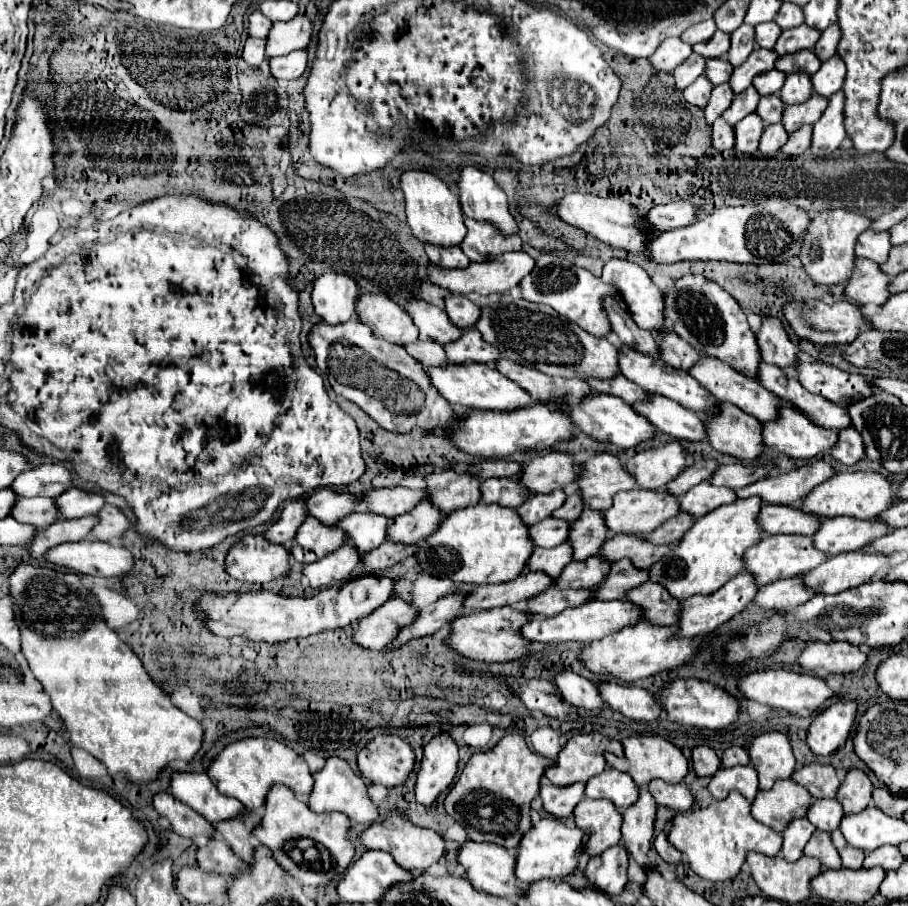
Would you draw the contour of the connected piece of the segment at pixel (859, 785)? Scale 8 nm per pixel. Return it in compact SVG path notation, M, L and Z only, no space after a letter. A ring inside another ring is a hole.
M849 769L839 785L835 799L843 805L845 813L859 813L871 803L873 783L863 769Z

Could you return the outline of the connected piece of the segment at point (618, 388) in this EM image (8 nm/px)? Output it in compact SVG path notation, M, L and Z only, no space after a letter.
M621 373L615 375L615 379L609 379L609 381L603 381L603 383L599 383L597 379L587 379L587 383L593 391L621 397L625 403L635 403L635 401L647 399L647 393L639 385L635 385L633 381L625 379Z

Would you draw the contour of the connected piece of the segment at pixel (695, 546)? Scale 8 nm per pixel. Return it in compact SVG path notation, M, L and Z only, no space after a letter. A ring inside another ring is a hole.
M755 497L737 499L735 503L717 507L703 519L697 519L695 525L683 535L679 547L649 567L651 581L661 583L673 597L681 601L695 593L709 595L723 587L743 569L743 555L747 549L759 543L765 535L757 519L761 505L763 501Z

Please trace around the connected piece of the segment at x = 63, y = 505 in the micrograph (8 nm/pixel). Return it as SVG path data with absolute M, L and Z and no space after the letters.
M73 487L71 491L65 491L61 497L57 497L57 507L59 515L65 519L97 515L105 507L105 497L101 493L89 493Z

